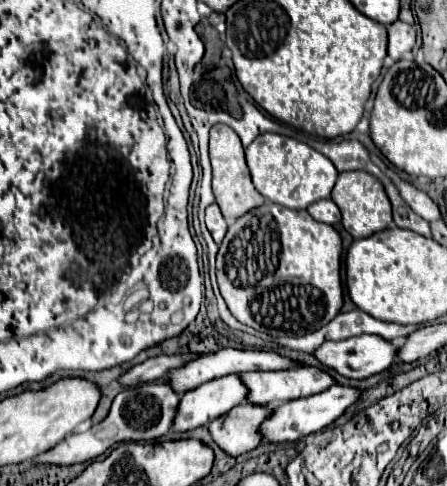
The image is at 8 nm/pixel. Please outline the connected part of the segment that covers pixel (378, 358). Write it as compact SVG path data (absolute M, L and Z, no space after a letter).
M360 335L346 341L324 341L314 351L314 357L324 365L324 369L336 371L346 379L366 379L388 369L396 361L396 347L384 343L384 339L376 339L376 335Z

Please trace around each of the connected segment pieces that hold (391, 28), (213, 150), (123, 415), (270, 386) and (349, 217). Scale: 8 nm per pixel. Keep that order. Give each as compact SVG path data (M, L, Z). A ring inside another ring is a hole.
M400 19L386 25L386 29L388 29L388 57L398 61L402 57L402 53L412 51L414 41L416 41L416 31L412 25L408 25Z
M214 125L210 129L210 163L212 163L212 173L214 173L214 179L212 179L214 197L228 223L264 203L264 197L254 189L254 185L250 181L250 173L248 173L248 167L244 161L244 149L242 149L240 137L236 135L236 131L232 127Z
M142 383L138 387L124 389L122 393L116 395L116 399L112 403L112 409L110 409L108 417L102 423L92 425L86 433L80 433L80 435L74 433L74 435L62 439L56 447L52 447L50 451L38 455L34 459L34 463L36 465L40 465L40 463L76 465L76 463L84 463L84 461L100 457L114 443L158 439L158 437L162 437L164 433L170 431L172 415L176 413L176 403L178 401L180 401L180 395L176 395L166 383L146 383L146 385Z
M294 367L284 371L256 371L240 375L246 387L246 401L272 409L284 401L302 399L334 385L328 371L314 367Z
M348 171L348 173L340 173L338 181L332 189L332 199L334 203L340 207L342 211L342 225L344 229L354 237L370 237L372 233L378 233L382 229L388 229L392 225L392 207L388 201L388 195L382 187L382 183L364 173L364 171Z

